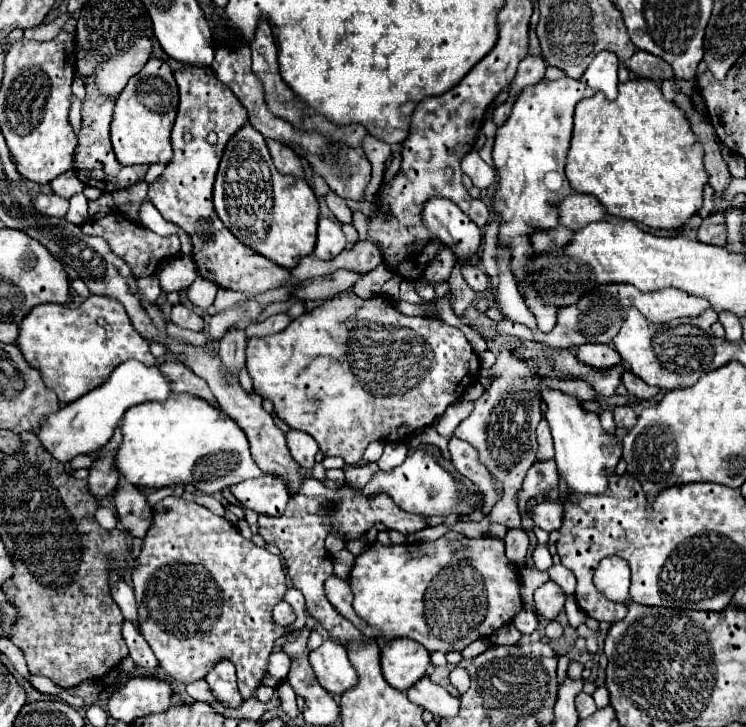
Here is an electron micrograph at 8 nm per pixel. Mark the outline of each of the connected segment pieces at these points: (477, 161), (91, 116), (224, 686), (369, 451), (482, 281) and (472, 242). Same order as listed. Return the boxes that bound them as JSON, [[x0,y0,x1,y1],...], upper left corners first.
[[461,151,495,189],[75,79,149,193],[207,659,243,707],[363,441,385,463],[461,265,489,291],[423,197,481,261]]

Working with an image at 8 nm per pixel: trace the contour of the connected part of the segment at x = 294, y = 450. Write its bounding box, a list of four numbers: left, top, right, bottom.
[287,429,319,469]

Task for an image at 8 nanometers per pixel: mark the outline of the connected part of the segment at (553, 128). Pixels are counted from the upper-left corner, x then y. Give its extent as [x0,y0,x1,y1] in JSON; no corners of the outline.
[493,77,595,333]

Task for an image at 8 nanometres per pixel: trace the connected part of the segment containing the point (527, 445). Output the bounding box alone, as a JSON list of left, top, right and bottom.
[453,349,541,529]

